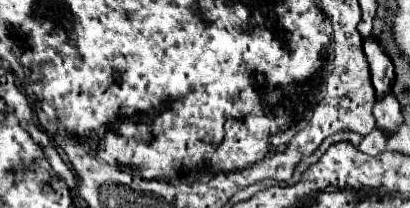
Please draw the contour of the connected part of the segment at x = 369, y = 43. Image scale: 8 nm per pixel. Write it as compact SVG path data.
M366 38L364 40L364 52L372 70L372 84L376 88L376 94L380 96L386 92L386 88L392 88L394 84L394 66L392 60L386 56L384 48L376 38Z

